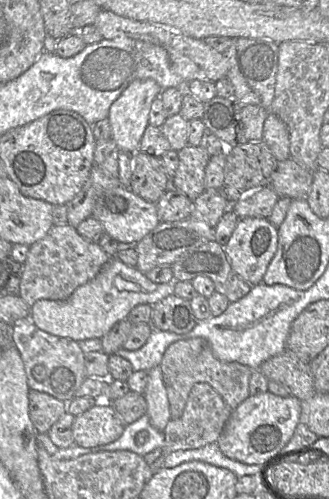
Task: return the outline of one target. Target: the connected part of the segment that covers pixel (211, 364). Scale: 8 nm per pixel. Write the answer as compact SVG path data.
M204 338L179 340L168 346L160 363L160 368L173 420L180 418L183 414L188 395L197 383L209 384L231 409L235 409L250 396L249 380L253 369L238 362L220 361L214 356L209 342Z

